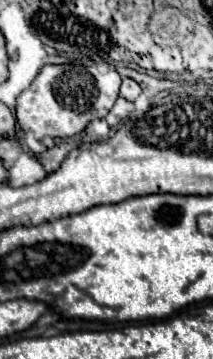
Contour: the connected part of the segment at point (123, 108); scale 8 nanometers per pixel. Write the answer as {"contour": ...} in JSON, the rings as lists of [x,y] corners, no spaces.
{"contour":[[[118,98],[116,104],[114,104],[114,108],[110,110],[110,114],[106,116],[106,120],[108,120],[110,126],[116,126],[116,124],[120,124],[132,110],[134,110],[134,104],[132,104],[132,102],[128,102],[128,100],[124,100],[124,98]]]}

